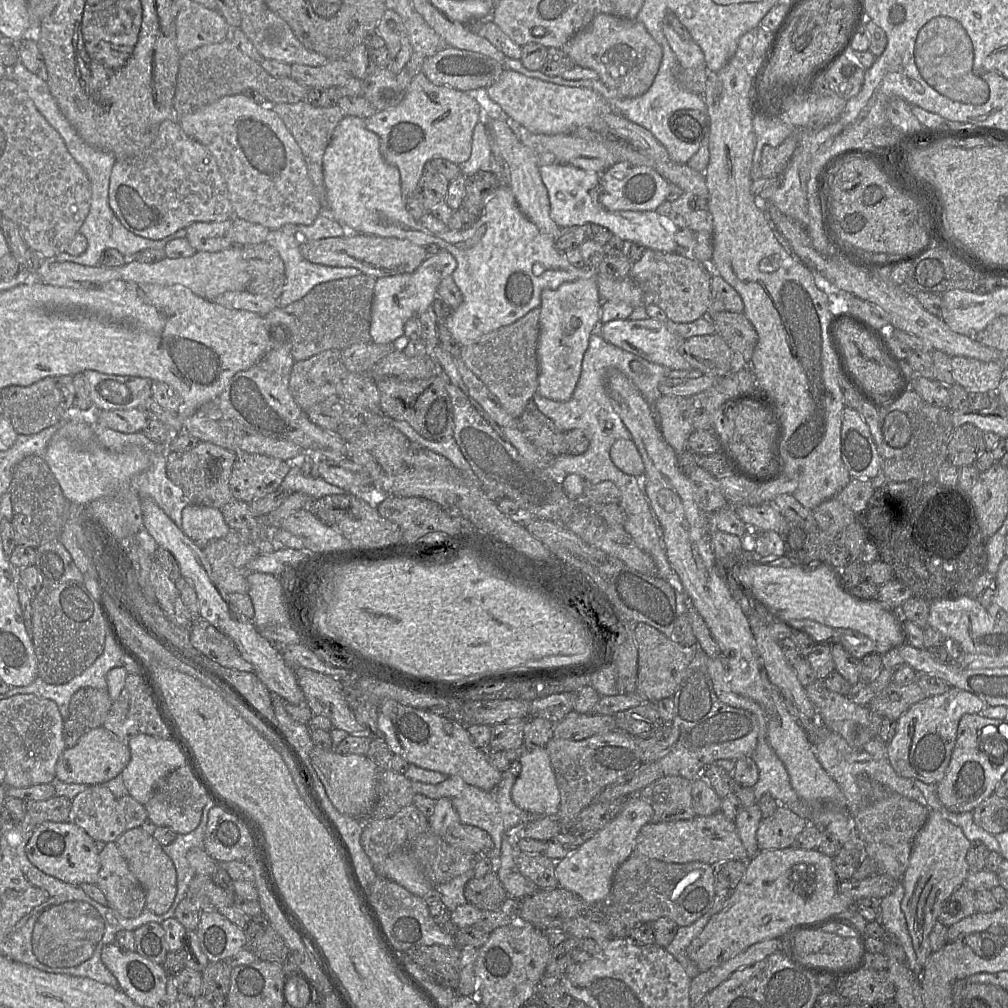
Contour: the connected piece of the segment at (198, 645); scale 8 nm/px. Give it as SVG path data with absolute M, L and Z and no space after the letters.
M194 618L189 627L192 646L219 665L243 672L254 672L254 667L237 650L234 642L216 627L201 618Z

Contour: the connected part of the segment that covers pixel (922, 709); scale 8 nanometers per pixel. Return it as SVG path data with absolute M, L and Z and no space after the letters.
M955 687L912 705L898 719L896 734L887 744L887 759L892 768L904 778L937 785L950 763L961 718L965 714L980 714L986 707L976 695Z

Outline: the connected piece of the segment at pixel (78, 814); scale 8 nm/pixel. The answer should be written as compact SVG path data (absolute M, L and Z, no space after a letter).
M104 784L88 786L72 800L71 820L94 841L116 842L125 832L116 811L117 798Z

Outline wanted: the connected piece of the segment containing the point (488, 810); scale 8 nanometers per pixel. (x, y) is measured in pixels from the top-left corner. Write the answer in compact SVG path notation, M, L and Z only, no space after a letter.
M514 760L511 767L502 772L501 781L491 791L484 791L469 785L458 776L447 776L413 764L409 765L404 775L411 781L415 794L422 794L433 800L438 800L442 797L448 798L458 813L461 823L478 827L490 835L493 841L493 848L488 855L493 859L492 872L497 873L503 838L512 835L521 825L525 824L527 815L527 812L517 807L511 799L511 789L519 776L520 769L519 760Z

